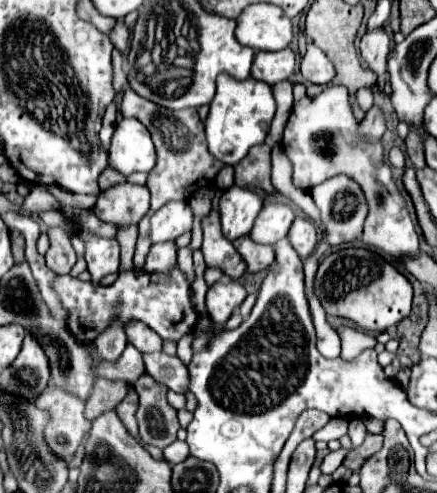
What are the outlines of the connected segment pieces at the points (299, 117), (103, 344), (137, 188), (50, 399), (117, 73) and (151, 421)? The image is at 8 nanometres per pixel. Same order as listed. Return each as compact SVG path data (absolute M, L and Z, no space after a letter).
M331 85L315 99L305 97L295 103L285 127L283 149L293 165L293 185L303 191L313 189L335 175L347 175L359 183L369 205L363 243L381 247L395 259L415 255L419 251L417 231L409 217L407 203L393 181L391 167L385 161L385 147L381 141L365 141L359 135L359 121L353 115L345 87Z
M119 323L109 325L109 329L105 333L101 333L95 339L95 353L99 357L99 361L117 361L123 353L127 345L127 337L125 331L121 329Z
M129 181L113 185L99 193L93 207L101 221L113 225L139 223L149 209L149 189L145 185L133 185Z
M53 385L43 391L35 407L49 411L49 423L45 425L45 443L59 459L75 457L83 437L91 429L91 421L85 419L85 403L63 389Z
M115 49L113 51L113 87L115 87L117 93L121 93L125 85L127 85L127 75L125 75L125 71L121 67L121 55Z
M143 373L135 383L135 391L139 395L137 421L141 439L149 445L165 449L177 439L179 431L177 411L165 399L167 389Z

